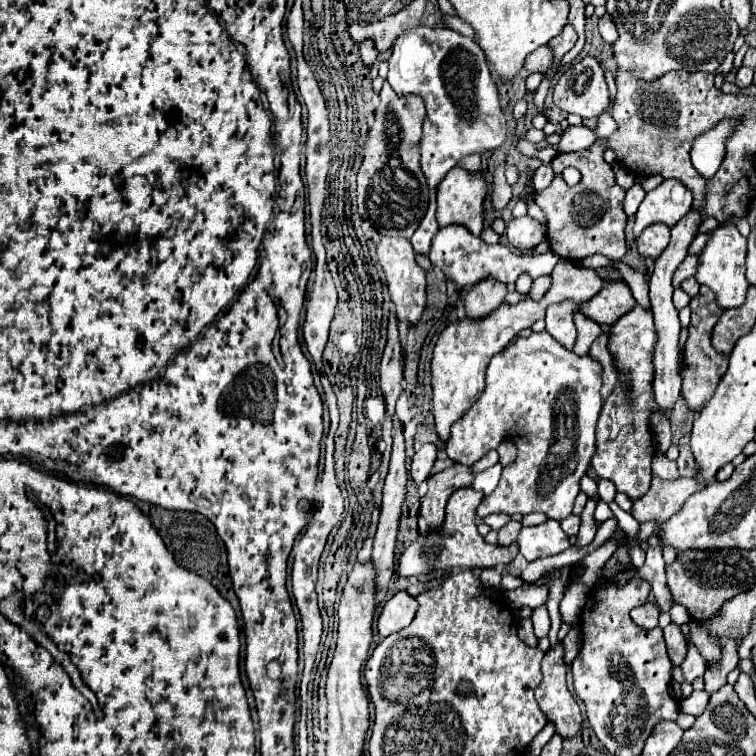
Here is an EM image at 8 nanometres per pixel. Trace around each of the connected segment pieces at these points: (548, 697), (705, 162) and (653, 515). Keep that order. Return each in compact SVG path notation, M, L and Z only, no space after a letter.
M559 641L551 647L541 663L543 681L535 691L537 703L541 711L547 715L549 721L557 725L557 733L561 737L573 737L581 727L581 711L577 701L567 689L567 663L565 663L565 649Z
M741 117L721 119L715 127L711 127L709 131L701 133L695 139L695 143L691 147L691 161L693 161L693 167L697 169L697 173L701 173L701 177L705 177L705 181L709 181L721 167L721 161L725 159L727 139L733 135L733 129L739 123L741 123Z
M653 479L649 493L643 499L633 501L633 511L631 515L643 523L655 519L657 525L661 527L663 521L667 521L673 513L681 509L681 505L699 491L695 479L673 479L673 481L661 481Z

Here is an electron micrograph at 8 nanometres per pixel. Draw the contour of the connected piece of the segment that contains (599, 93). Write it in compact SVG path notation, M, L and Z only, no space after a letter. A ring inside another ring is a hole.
M587 55L581 61L569 65L553 89L553 101L559 109L563 109L567 113L577 113L583 119L601 115L609 105L609 91L607 91L605 73L603 73L603 67L599 65L599 61L593 55Z

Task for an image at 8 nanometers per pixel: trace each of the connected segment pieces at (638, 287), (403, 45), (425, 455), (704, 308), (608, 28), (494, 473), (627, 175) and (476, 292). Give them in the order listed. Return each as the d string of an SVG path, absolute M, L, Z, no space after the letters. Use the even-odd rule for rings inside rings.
M614 261L613 267L621 272L621 275L627 285L630 287L632 295L637 303L642 307L650 307L648 295L648 281L644 275L633 269L622 261Z
M413 27L397 37L393 55L389 59L387 81L397 91L397 95L421 95L427 109L421 137L421 169L431 187L431 203L421 225L411 237L415 253L427 255L429 245L437 233L435 187L439 185L441 177L445 177L449 167L453 167L463 157L503 145L507 133L505 117L501 113L497 87L481 47L475 43L475 39L455 33L447 27ZM419 63L425 63L421 75Z
M425 443L415 455L413 455L413 461L411 461L411 479L415 485L421 485L423 481L427 481L431 469L433 469L433 463L437 461L437 447L433 443Z
M701 285L701 291L691 299L691 323L689 323L689 339L685 343L685 363L687 369L683 369L683 389L681 389L681 397L687 401L687 407L691 411L701 411L705 407L705 403L709 403L709 399L713 397L713 391L719 383L719 379L725 375L727 371L727 357L717 353L711 345L711 331L717 323L717 319L721 317L723 309L717 305L713 293Z
M605 15L605 17L599 19L599 35L601 35L603 41L609 43L609 45L613 45L613 43L617 41L617 29L615 29L615 23L611 21L609 15Z
M495 465L495 467L489 467L487 471L483 473L477 473L473 481L473 487L479 489L479 491L485 491L487 495L491 495L495 489L497 489L497 483L499 483L499 477L501 477L501 467ZM497 467L497 469L495 469Z
M615 163L615 165L613 165L613 171L615 171L615 181L617 181L623 189L629 189L629 187L633 185L635 175L633 175L627 167L623 167L621 163Z
M481 281L481 285L475 285L465 295L467 317L479 319L489 315L501 305L505 295L507 295L507 285L501 285L499 281Z

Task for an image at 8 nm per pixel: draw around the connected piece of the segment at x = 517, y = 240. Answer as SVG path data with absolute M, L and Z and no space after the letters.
M529 215L521 217L521 219L513 219L507 229L505 235L509 239L509 245L517 251L517 253L527 253L533 247L537 247L537 243L541 243L545 239L539 221L531 219Z

